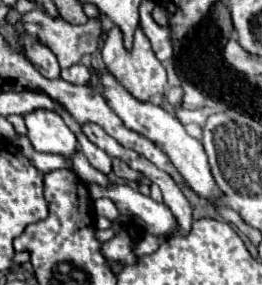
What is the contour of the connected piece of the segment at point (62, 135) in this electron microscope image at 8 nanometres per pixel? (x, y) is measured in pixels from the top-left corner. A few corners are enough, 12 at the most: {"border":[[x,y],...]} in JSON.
{"border":[[56,113],[24,119],[38,153],[72,159],[76,135]]}

